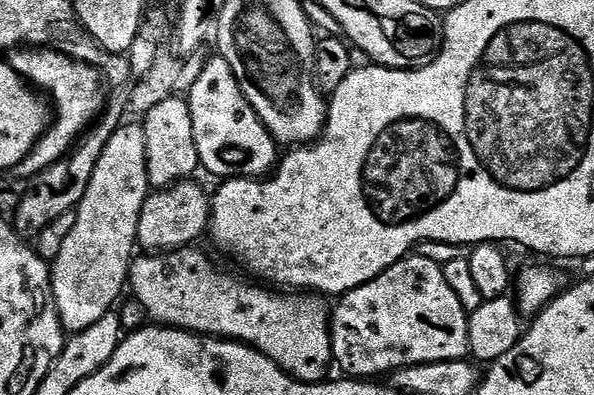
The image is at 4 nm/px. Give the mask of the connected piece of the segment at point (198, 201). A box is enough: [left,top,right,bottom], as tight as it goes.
[137,181,211,253]

